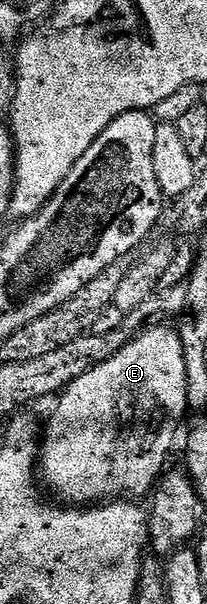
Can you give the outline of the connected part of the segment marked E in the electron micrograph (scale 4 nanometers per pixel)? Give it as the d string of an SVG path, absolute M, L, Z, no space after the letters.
M172 326L152 327L144 331L142 335L135 336L131 342L115 357L111 357L102 364L95 365L89 372L85 373L78 380L75 380L69 387L61 391L57 408L49 419L49 428L44 428L43 442L39 447L39 479L46 488L50 487L58 495L60 502L65 505L101 505L106 501L121 501L126 497L137 497L133 495L148 496L157 486L158 479L166 470L165 462L169 459L169 450L177 439L177 426L181 418L187 415L187 364L183 361L183 345L179 341L176 330Z

